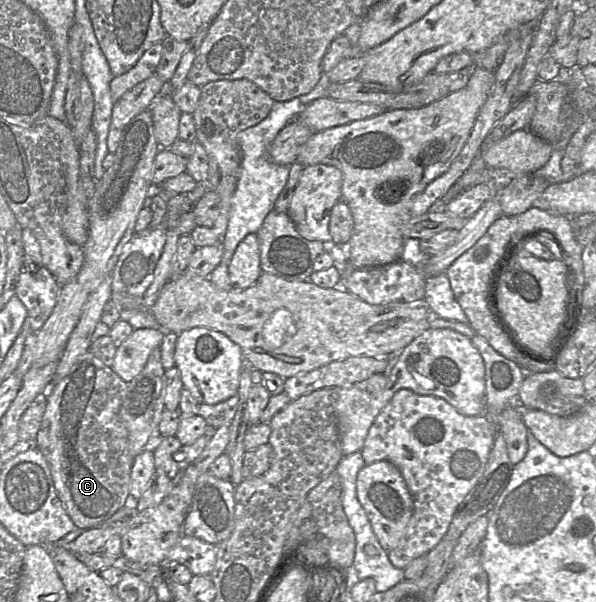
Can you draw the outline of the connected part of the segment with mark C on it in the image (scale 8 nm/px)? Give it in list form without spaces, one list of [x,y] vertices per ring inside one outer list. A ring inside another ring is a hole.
[[[88,350],[64,378],[48,389],[47,406],[35,445],[48,462],[63,507],[75,526],[83,530],[101,526],[130,497],[130,473],[135,456],[131,453],[128,430],[119,415],[126,387],[127,382]]]

